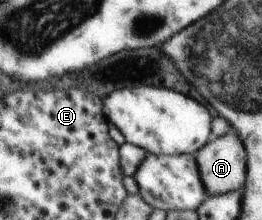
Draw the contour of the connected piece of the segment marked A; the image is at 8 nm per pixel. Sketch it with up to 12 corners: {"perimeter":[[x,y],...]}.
{"perimeter":[[232,132],[195,154],[208,198],[238,190],[246,152]]}

